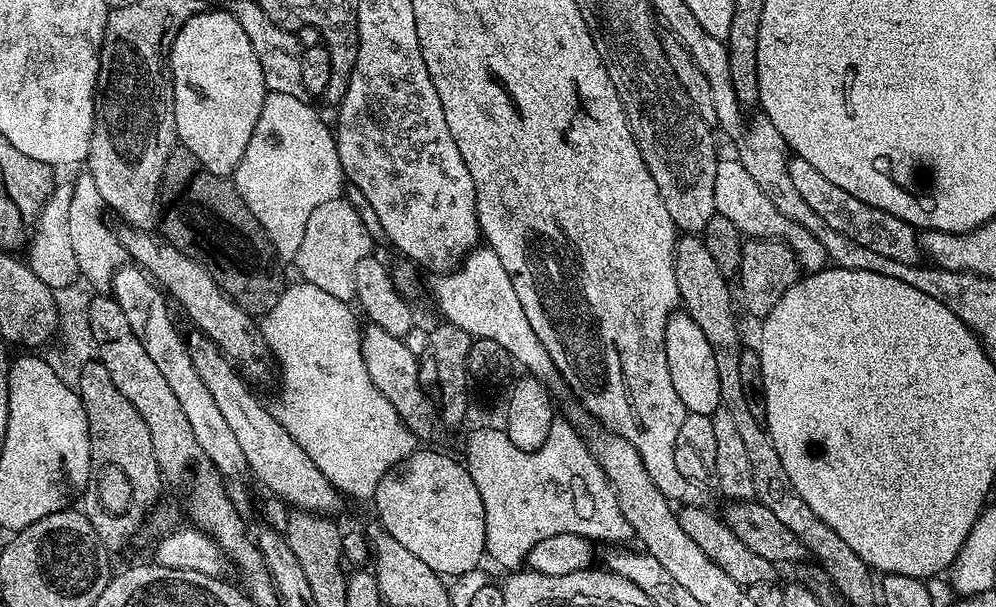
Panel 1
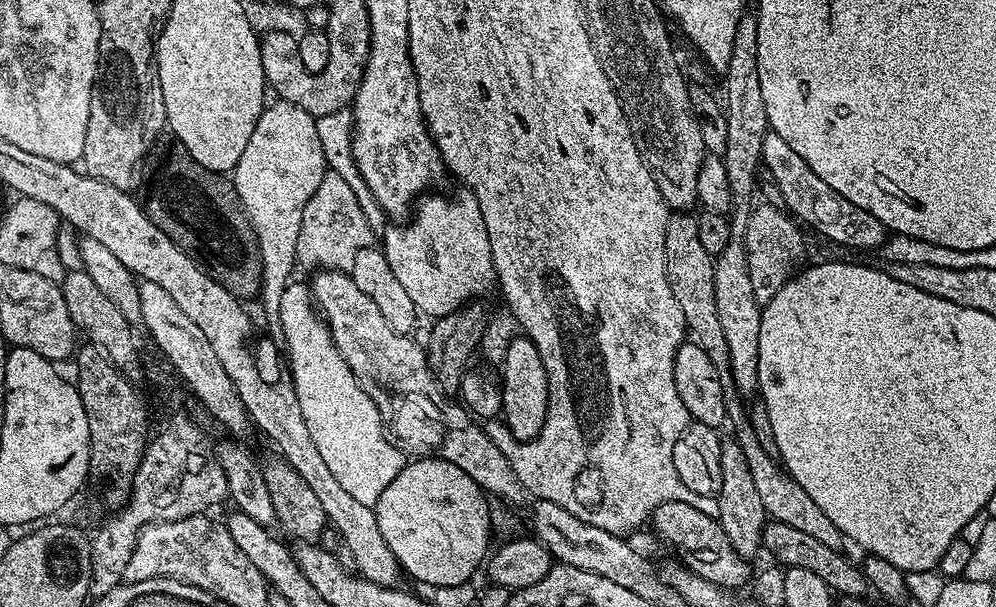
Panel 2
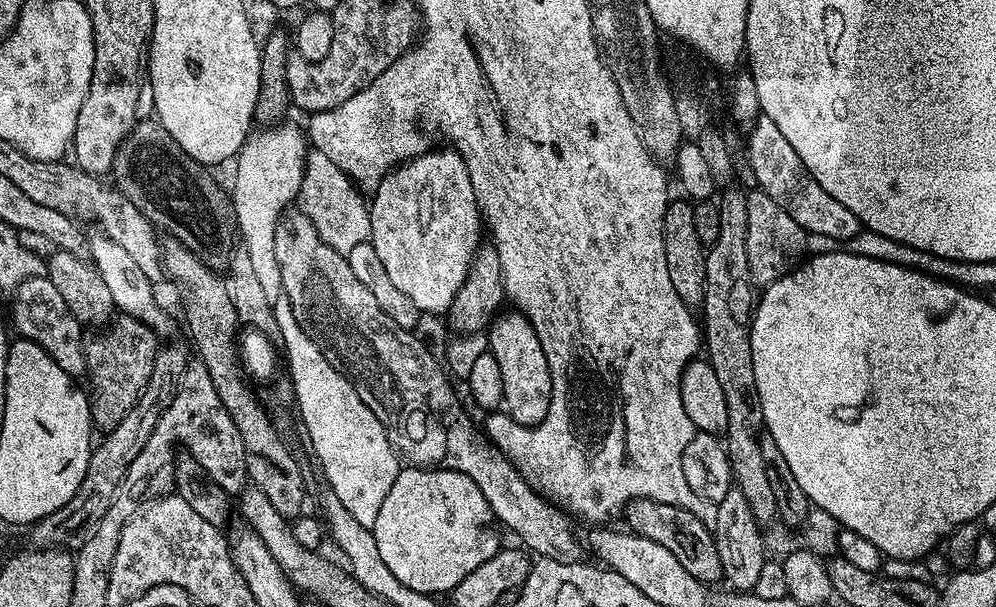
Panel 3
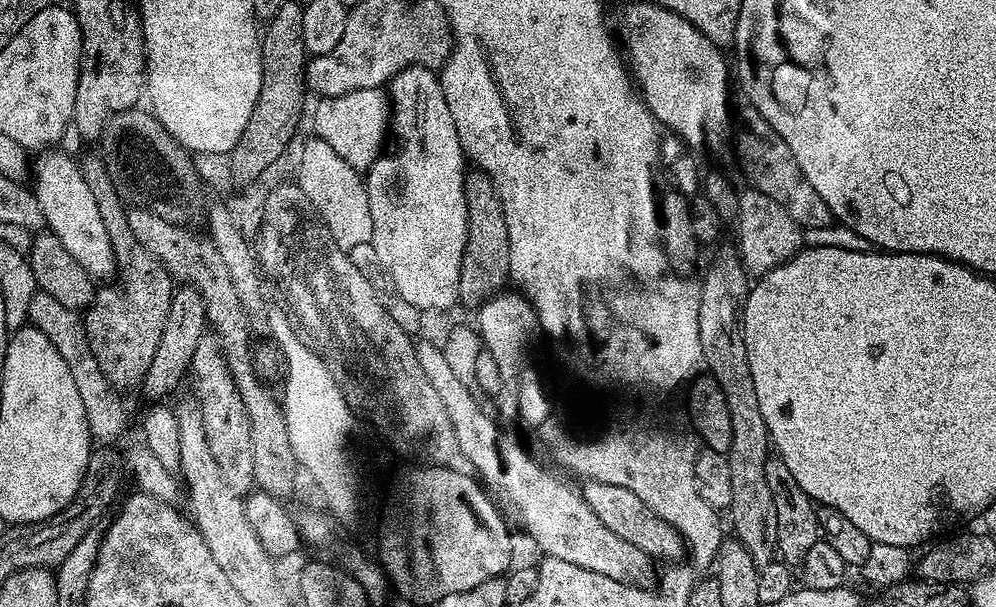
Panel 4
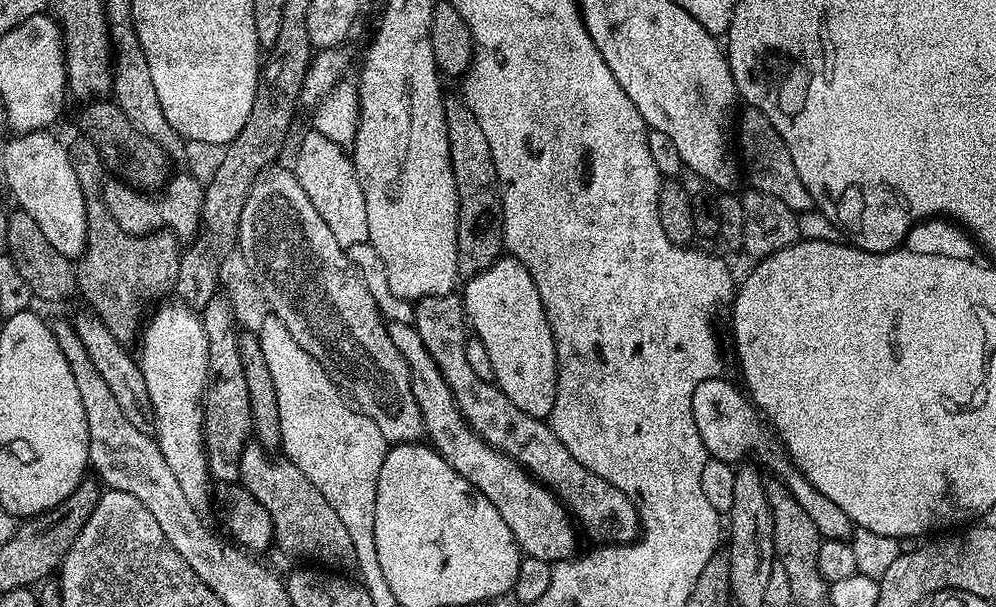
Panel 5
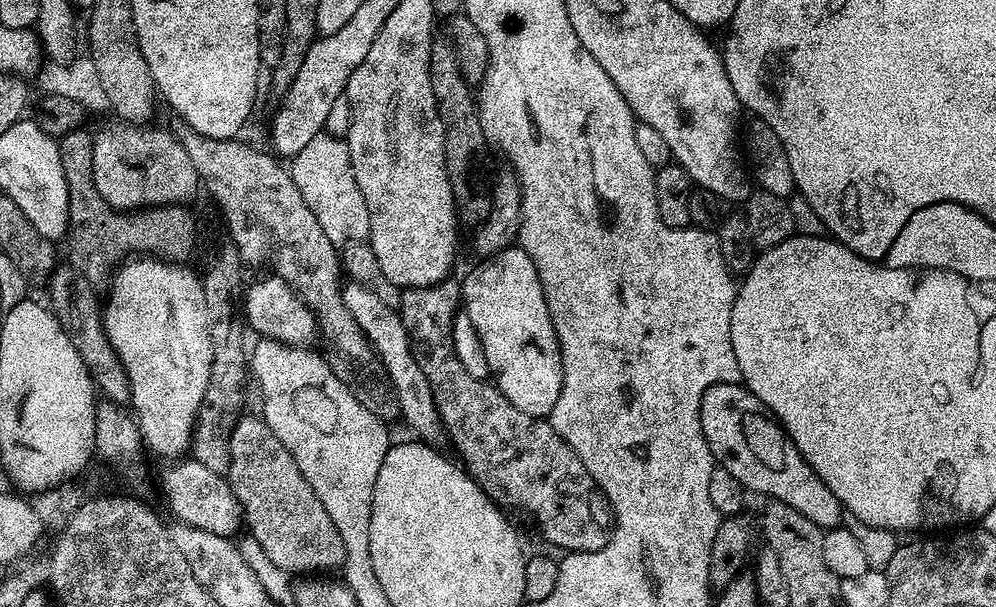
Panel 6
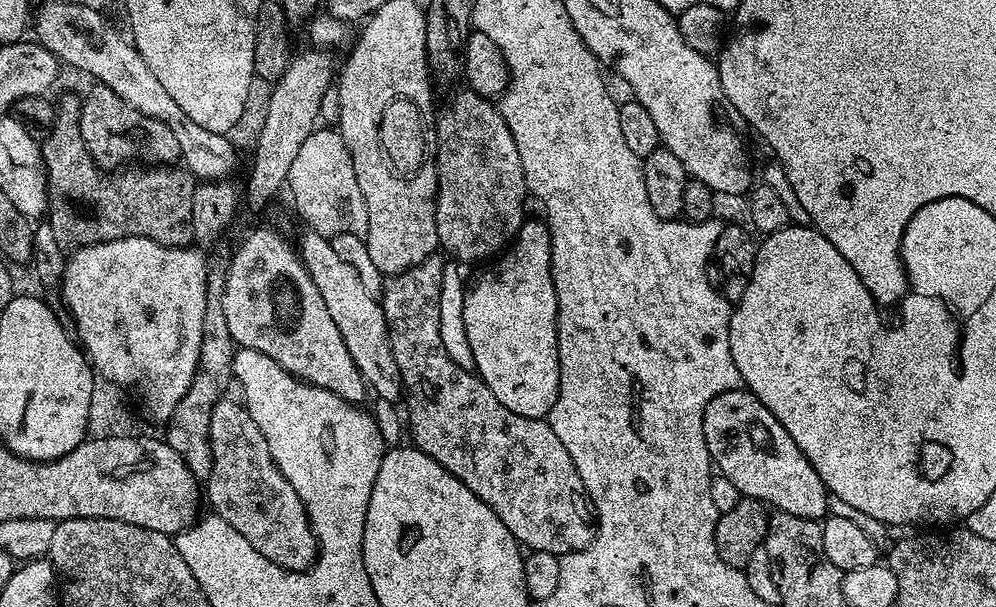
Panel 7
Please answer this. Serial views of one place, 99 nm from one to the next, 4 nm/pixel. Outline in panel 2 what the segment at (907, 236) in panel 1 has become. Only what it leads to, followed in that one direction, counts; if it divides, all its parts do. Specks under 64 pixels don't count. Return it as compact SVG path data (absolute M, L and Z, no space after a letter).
M769 130L766 134L762 154L763 167L768 167L768 172L784 199L783 207L793 217L805 225L808 223L818 235L825 236L832 244L841 244L844 248L883 249L886 239L884 224L878 222L870 210L862 210L862 206L854 206L850 198L842 198L842 194L830 190L830 186L826 186L826 182L822 182L822 178L818 178L818 174L814 174L814 170L810 170L810 166L806 166L806 162L802 162L798 153L790 150L790 146L786 146L786 142L782 142L776 132Z

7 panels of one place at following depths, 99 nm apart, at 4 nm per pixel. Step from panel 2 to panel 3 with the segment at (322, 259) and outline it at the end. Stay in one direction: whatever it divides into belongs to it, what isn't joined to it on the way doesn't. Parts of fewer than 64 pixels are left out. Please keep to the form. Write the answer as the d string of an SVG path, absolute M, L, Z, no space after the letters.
M313 151L306 158L304 177L298 197L299 211L314 222L314 230L334 250L347 254L354 246L367 244L370 240L370 218L368 217L369 201L365 199L352 179L326 154Z

